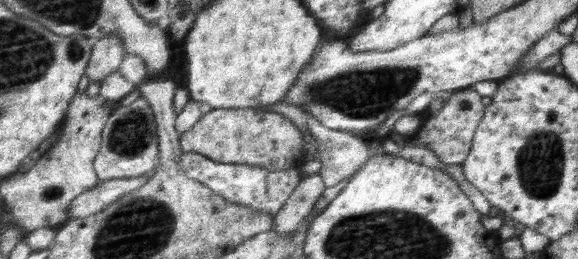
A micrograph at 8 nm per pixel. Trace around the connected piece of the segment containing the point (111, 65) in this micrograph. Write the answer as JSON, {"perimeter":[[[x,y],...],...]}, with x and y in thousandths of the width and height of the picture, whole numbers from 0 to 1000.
{"perimeter":[[[197,131],[176,139],[163,166],[161,224],[156,228],[152,313],[176,320],[187,293],[197,290],[216,224],[216,174]]]}

